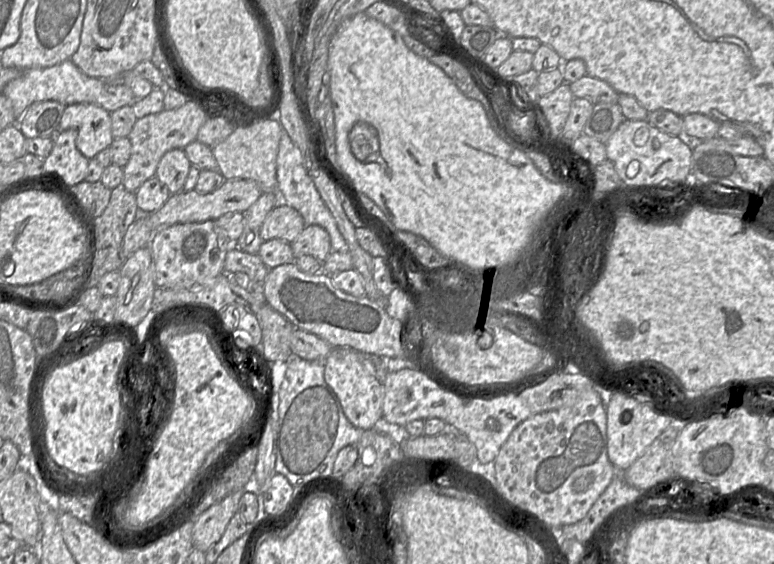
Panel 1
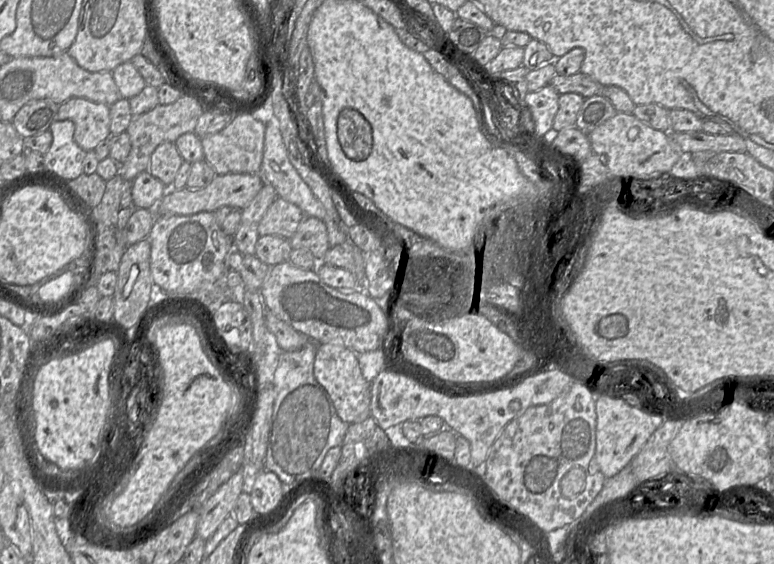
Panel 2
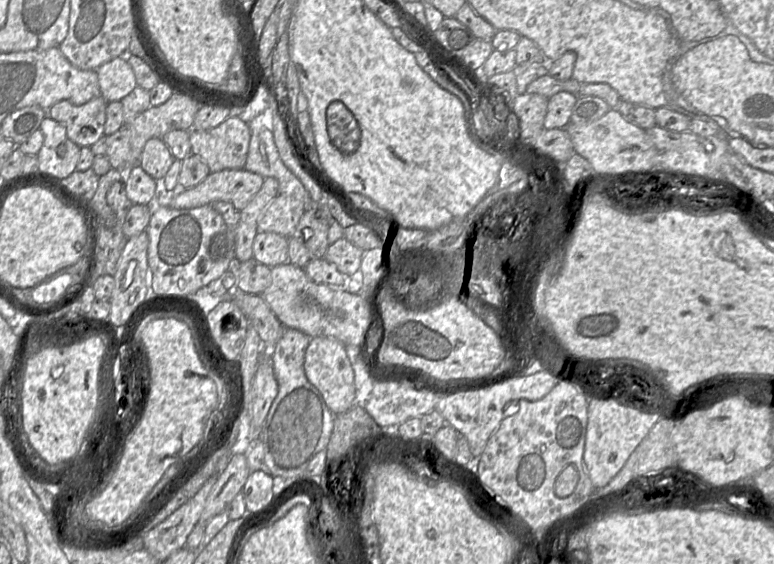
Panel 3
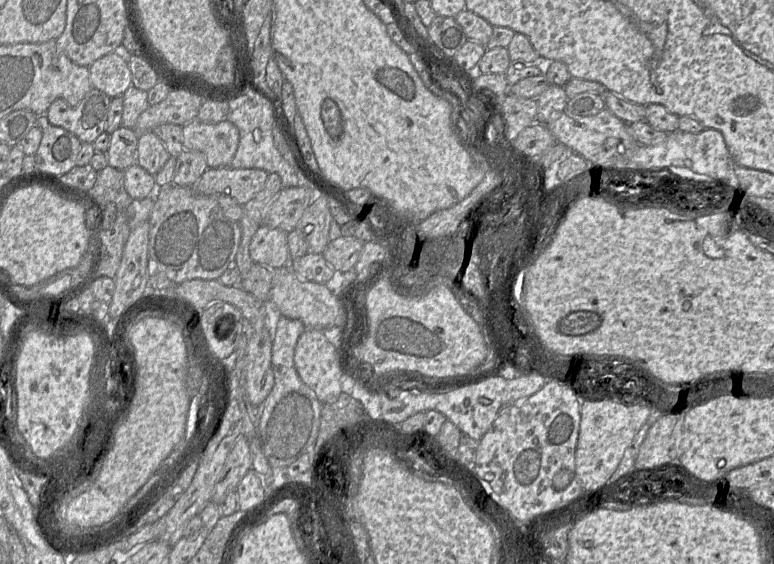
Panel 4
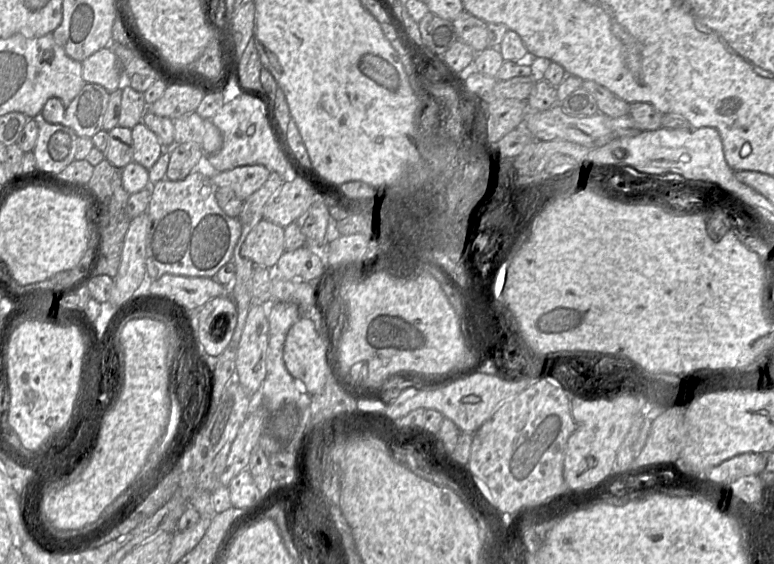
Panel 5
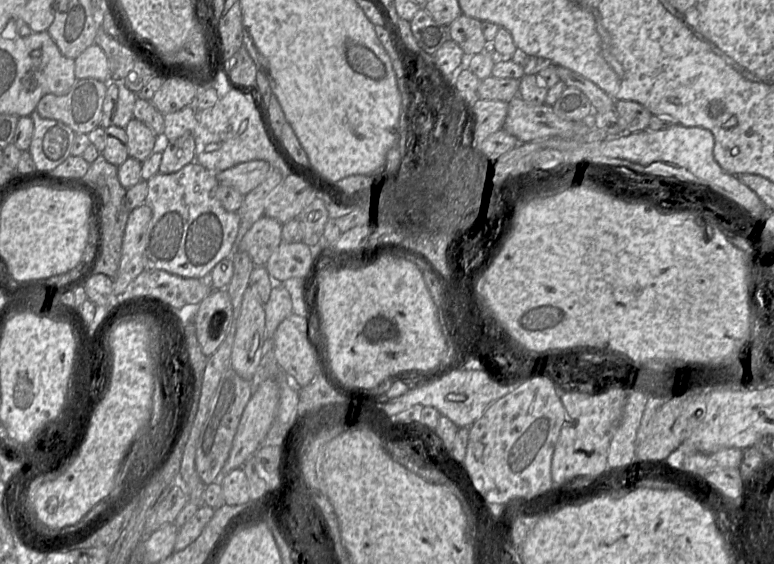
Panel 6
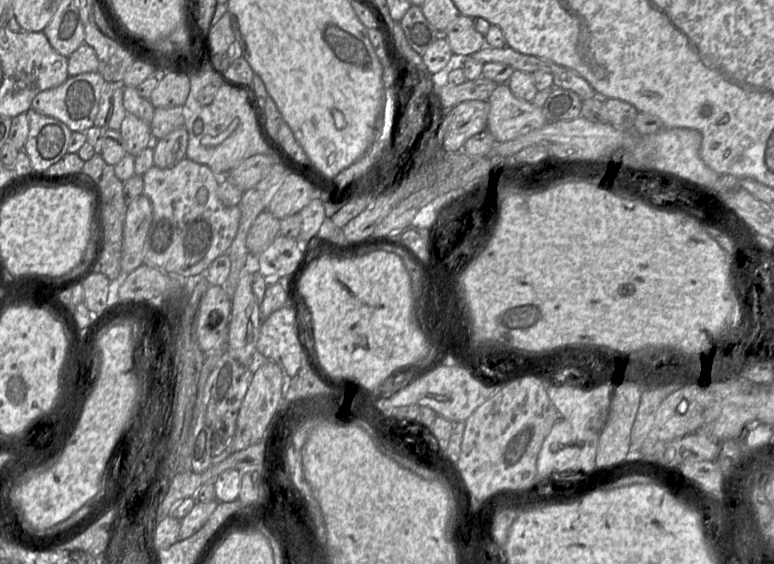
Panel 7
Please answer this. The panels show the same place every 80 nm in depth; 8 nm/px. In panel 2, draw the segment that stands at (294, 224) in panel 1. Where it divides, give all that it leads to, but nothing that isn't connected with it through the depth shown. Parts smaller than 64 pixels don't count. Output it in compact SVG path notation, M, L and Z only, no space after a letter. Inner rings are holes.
M277 197L268 207L259 225L259 236L277 235L290 239L305 217L297 205Z

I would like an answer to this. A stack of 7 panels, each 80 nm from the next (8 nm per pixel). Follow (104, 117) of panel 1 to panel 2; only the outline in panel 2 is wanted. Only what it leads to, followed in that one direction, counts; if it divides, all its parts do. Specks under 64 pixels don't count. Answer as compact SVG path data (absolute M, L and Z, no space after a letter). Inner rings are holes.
M71 98L59 105L56 121L69 120L74 123L74 141L84 151L93 151L98 144L109 139L110 106L84 98Z

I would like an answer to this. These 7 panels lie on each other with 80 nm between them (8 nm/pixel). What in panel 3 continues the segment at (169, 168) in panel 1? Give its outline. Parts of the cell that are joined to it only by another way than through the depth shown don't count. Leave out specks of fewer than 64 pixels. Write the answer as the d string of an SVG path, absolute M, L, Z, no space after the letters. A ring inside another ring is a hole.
M151 138L142 150L139 165L154 179L161 179L174 160L170 149L161 138Z

